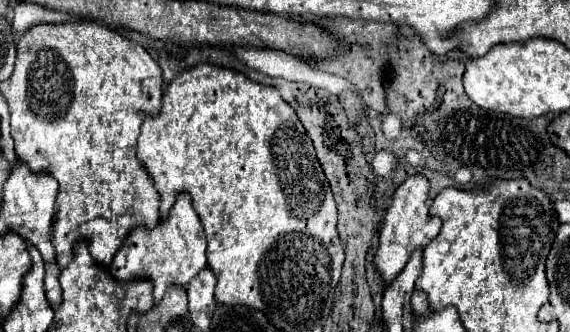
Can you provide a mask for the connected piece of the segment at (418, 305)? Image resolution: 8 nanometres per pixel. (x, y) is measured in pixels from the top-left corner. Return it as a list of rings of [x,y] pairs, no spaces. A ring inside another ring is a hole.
[[[414,289],[414,293],[412,293],[412,309],[414,309],[416,313],[420,313],[420,315],[426,313],[424,309],[428,309],[428,295],[426,295],[424,291]]]

